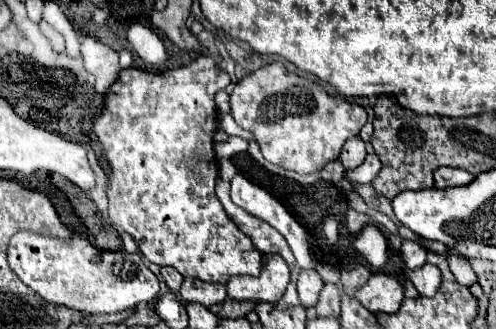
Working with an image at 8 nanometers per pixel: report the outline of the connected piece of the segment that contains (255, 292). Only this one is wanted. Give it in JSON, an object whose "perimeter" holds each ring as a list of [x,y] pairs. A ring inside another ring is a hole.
{"perimeter":[[[266,255],[258,277],[236,275],[228,281],[228,297],[236,301],[278,301],[290,281],[290,267],[280,255]]]}

